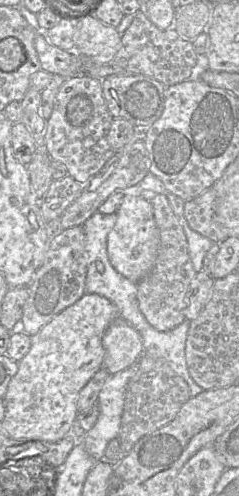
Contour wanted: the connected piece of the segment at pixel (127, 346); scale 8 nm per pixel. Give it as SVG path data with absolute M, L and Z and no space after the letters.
M121 317L109 325L102 342L105 350L103 367L110 375L136 364L143 355L140 334Z

